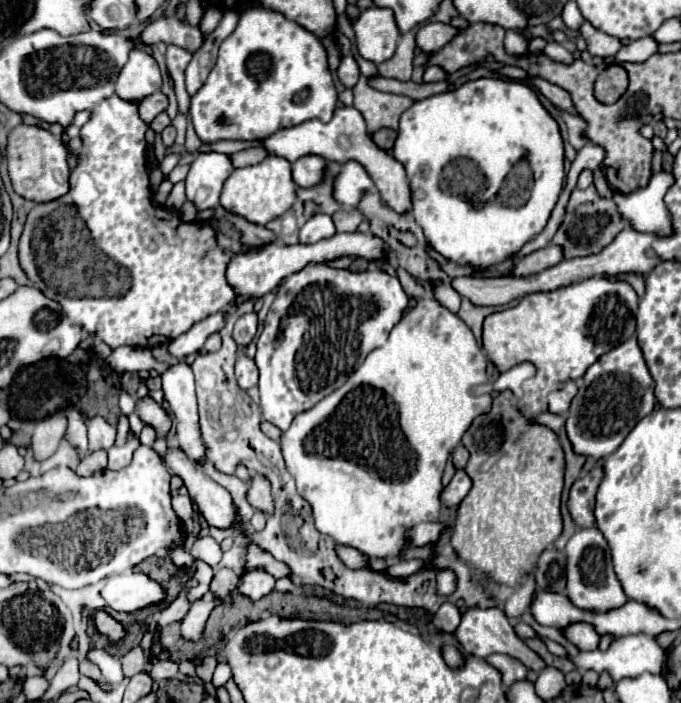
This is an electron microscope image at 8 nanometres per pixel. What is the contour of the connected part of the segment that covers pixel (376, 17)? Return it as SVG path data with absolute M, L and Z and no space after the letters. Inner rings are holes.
M376 5L358 15L354 21L354 35L358 53L376 65L394 55L400 37L392 11Z

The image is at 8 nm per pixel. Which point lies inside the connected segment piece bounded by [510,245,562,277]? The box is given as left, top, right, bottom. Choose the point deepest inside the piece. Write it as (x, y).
(537, 261)

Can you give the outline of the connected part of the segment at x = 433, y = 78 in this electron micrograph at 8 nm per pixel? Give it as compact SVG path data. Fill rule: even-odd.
M430 65L430 67L426 67L426 71L424 71L424 81L426 81L426 83L444 81L446 77L448 77L448 73L446 73L442 67L438 67L438 65Z

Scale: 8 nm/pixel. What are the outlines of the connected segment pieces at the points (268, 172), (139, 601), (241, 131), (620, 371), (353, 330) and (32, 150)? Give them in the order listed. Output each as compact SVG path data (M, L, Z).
M270 155L258 165L236 169L224 183L224 189L220 195L220 207L256 225L266 225L268 221L284 215L296 201L296 183L292 179L290 167L292 165L288 159Z
M126 573L110 577L102 589L102 597L114 611L136 611L164 603L166 593L162 585L146 573Z
M252 7L240 15L234 33L220 45L214 69L210 71L200 91L192 95L190 117L202 143L216 143L222 139L268 139L280 129L288 129L310 119L330 121L336 109L336 101L338 93L328 69L328 55L320 39L316 39L316 35L298 23L288 21L278 11Z
M630 337L622 345L604 353L582 377L576 397L570 403L570 415L566 419L568 439L574 447L574 453L604 459L626 439L628 431L656 405L654 399L654 381L644 363L642 351L636 337Z
M308 263L304 269L292 273L276 293L276 299L266 315L264 329L256 341L256 365L260 369L260 405L266 421L286 431L294 417L320 399L342 387L348 375L366 359L366 355L384 345L392 327L398 325L408 305L408 295L404 293L396 275L380 269L366 269L354 273L350 269L334 269L326 263Z
M18 125L8 135L6 159L8 159L8 173L12 179L12 187L20 197L34 203L48 203L68 193L70 189L68 151L66 145L50 131L40 127Z

